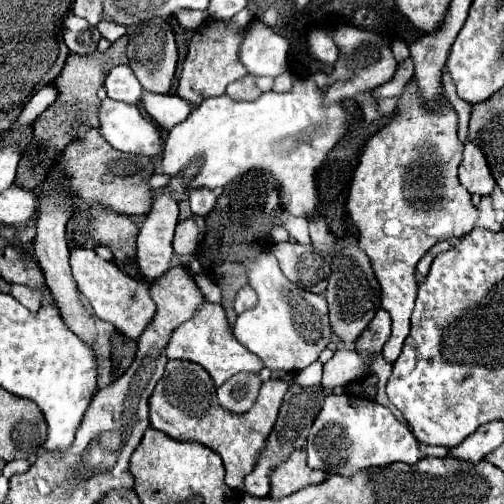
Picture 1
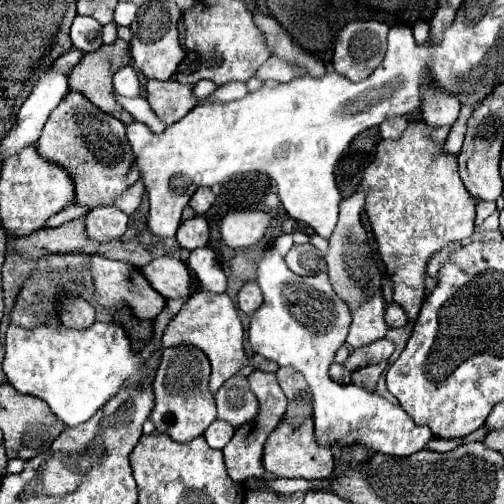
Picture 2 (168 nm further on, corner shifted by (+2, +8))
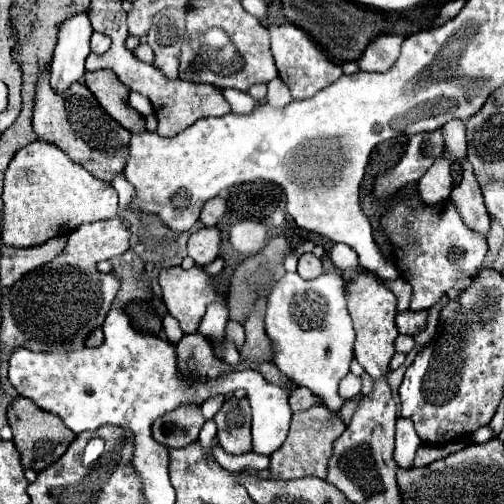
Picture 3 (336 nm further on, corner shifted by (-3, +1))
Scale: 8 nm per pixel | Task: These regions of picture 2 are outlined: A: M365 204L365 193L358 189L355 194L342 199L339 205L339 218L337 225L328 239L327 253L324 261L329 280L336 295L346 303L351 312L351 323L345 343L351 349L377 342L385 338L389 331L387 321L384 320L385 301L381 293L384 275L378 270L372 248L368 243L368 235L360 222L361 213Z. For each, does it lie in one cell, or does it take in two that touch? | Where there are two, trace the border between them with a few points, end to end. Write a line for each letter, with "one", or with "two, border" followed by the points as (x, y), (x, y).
A: two, border (380, 291), (375, 291), (351, 312)

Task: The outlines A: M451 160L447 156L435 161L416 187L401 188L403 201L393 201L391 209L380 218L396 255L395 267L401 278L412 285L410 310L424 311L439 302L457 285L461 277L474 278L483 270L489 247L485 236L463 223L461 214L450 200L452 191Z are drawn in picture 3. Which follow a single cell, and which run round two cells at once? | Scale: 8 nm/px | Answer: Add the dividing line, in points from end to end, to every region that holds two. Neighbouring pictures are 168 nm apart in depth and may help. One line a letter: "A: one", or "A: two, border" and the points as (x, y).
A: two, border (416, 186), (417, 195), (427, 205), (436, 204), (446, 199), (449, 200)

